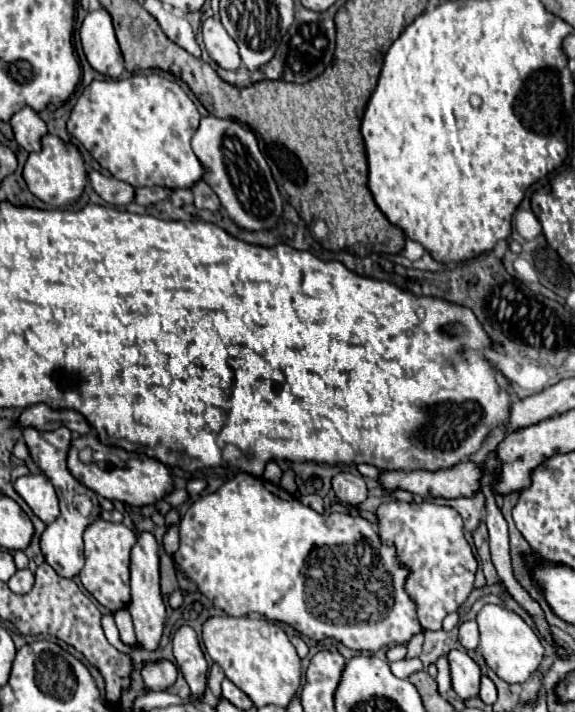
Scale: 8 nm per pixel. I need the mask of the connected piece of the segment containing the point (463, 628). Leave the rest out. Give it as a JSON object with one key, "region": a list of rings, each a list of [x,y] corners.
{"region":[[[467,620],[459,626],[459,644],[465,650],[475,650],[479,646],[479,630],[475,620]]]}

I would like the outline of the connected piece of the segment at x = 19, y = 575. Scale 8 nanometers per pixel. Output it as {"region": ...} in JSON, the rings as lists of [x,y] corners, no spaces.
{"region":[[[17,570],[11,578],[9,578],[9,588],[15,592],[15,594],[27,594],[31,588],[33,588],[33,574],[29,570]]]}

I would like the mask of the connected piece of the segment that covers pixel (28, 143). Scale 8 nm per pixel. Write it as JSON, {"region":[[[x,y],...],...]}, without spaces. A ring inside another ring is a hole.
{"region":[[[29,106],[21,108],[11,118],[11,126],[19,146],[23,146],[27,152],[41,150],[41,138],[47,134],[47,124],[41,120],[41,116],[33,108]]]}

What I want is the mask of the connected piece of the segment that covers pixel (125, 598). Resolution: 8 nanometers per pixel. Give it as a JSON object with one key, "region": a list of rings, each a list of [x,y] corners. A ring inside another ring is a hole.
{"region":[[[97,518],[85,528],[85,566],[79,574],[87,592],[91,592],[99,604],[103,604],[109,612],[117,612],[129,604],[129,552],[137,540],[137,536],[125,524],[105,522]]]}

